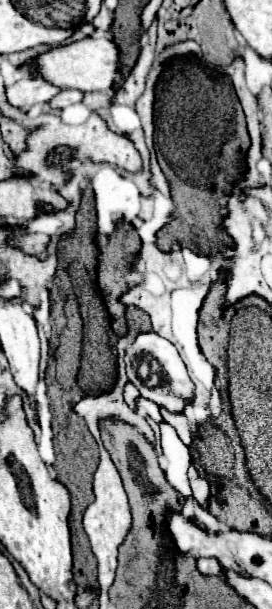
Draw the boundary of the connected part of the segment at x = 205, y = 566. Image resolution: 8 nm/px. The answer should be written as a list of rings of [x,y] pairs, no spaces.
[[[198,558],[198,570],[202,574],[212,574],[212,576],[220,576],[222,570],[220,570],[220,564],[216,558]]]

